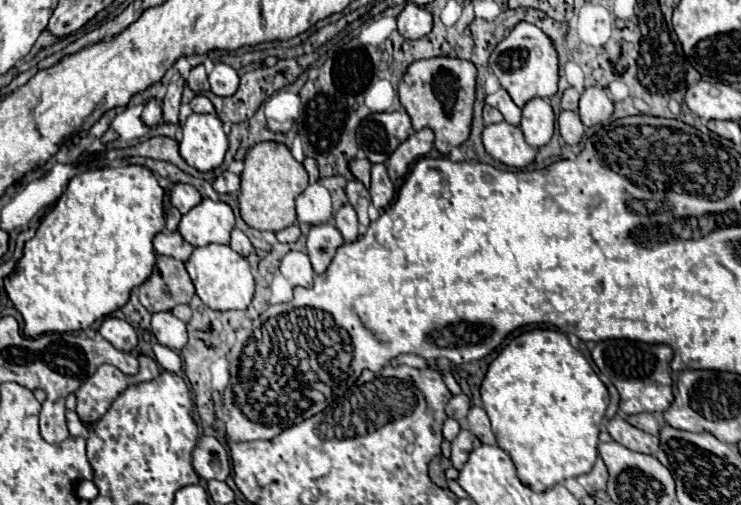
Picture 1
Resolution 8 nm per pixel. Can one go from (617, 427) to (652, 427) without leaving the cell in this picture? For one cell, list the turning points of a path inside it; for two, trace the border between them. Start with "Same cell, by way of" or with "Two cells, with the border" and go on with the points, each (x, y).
Two cells, with the border (625, 415), (626, 422), (629, 422), (632, 426), (640, 428), (640, 430), (644, 430), (648, 434), (658, 436)

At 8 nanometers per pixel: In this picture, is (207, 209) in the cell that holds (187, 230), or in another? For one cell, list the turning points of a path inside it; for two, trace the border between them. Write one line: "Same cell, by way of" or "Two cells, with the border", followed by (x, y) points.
Same cell, by way of (195, 230)

